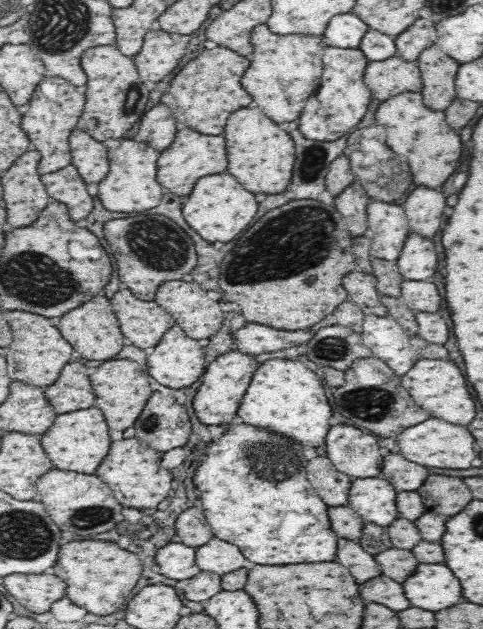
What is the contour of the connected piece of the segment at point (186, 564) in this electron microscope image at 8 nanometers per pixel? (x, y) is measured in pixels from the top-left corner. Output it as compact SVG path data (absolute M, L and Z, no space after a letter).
M172 542L156 551L155 564L160 564L161 572L166 578L184 580L196 576L201 569L196 566L196 549Z

